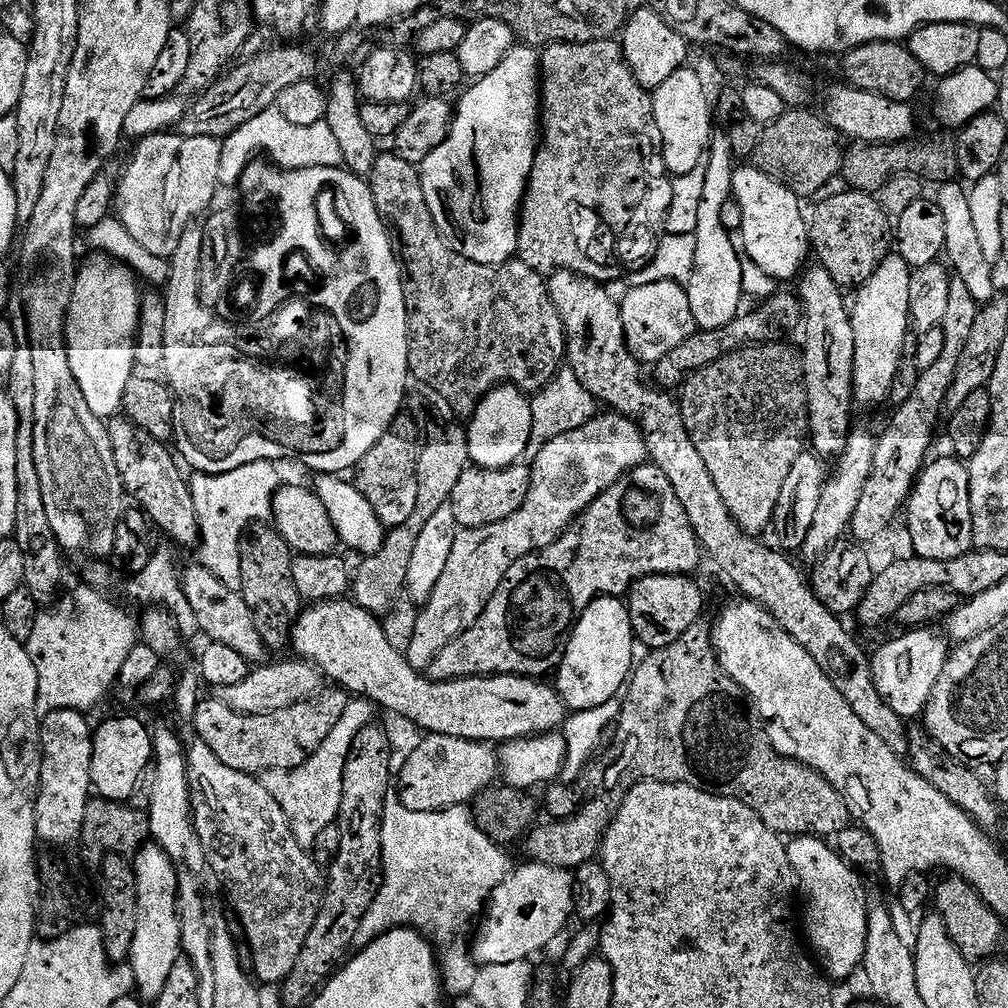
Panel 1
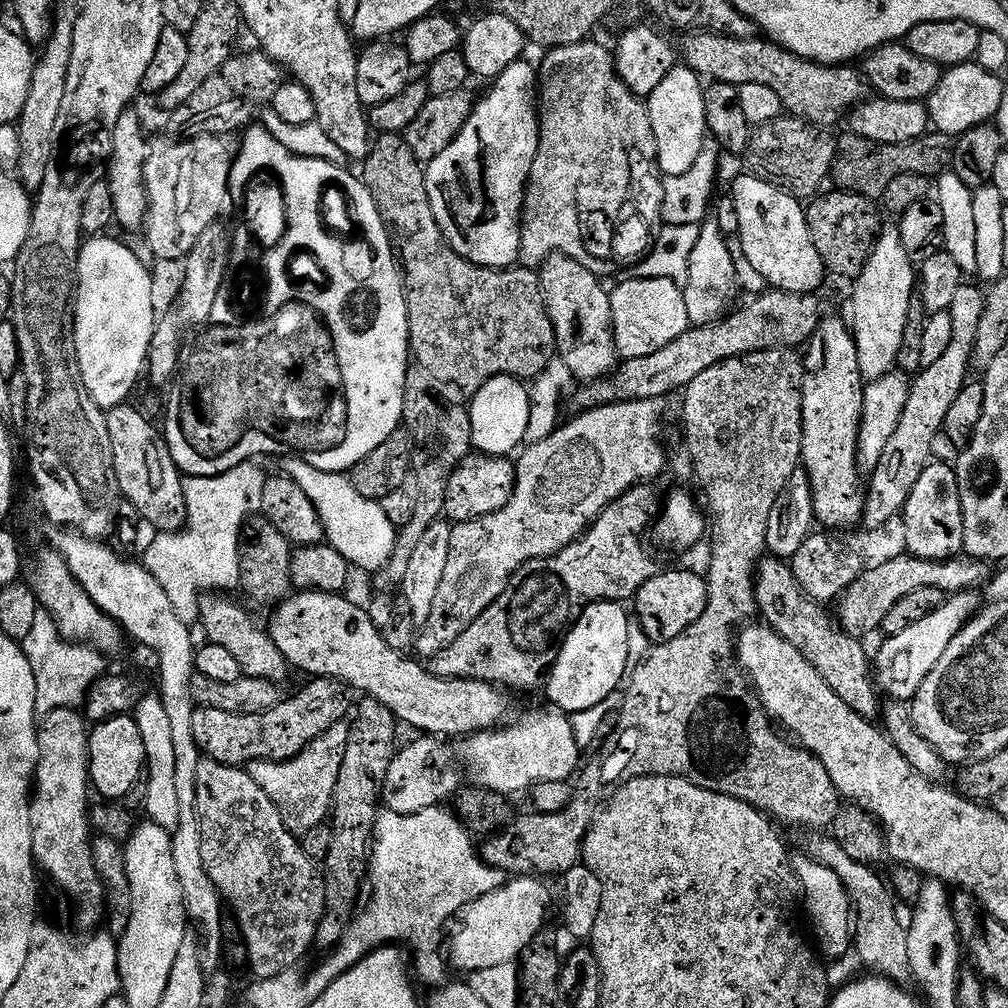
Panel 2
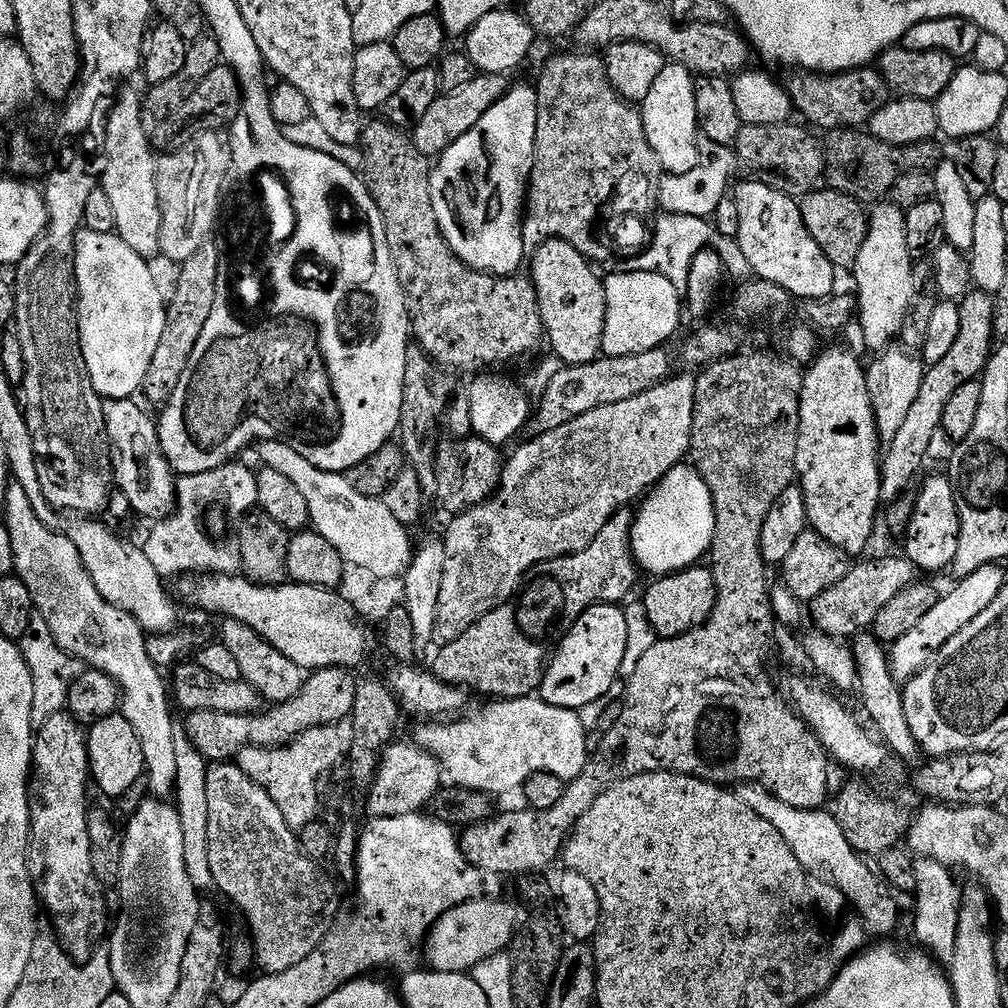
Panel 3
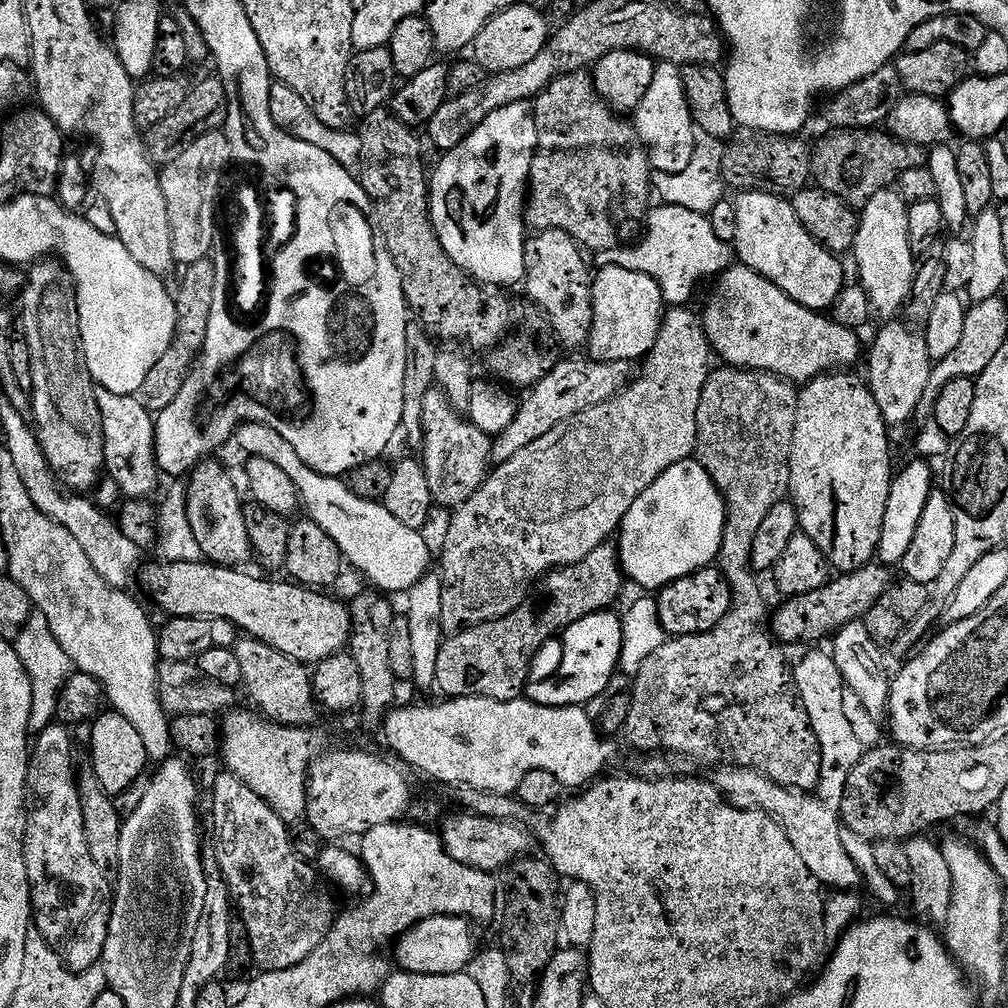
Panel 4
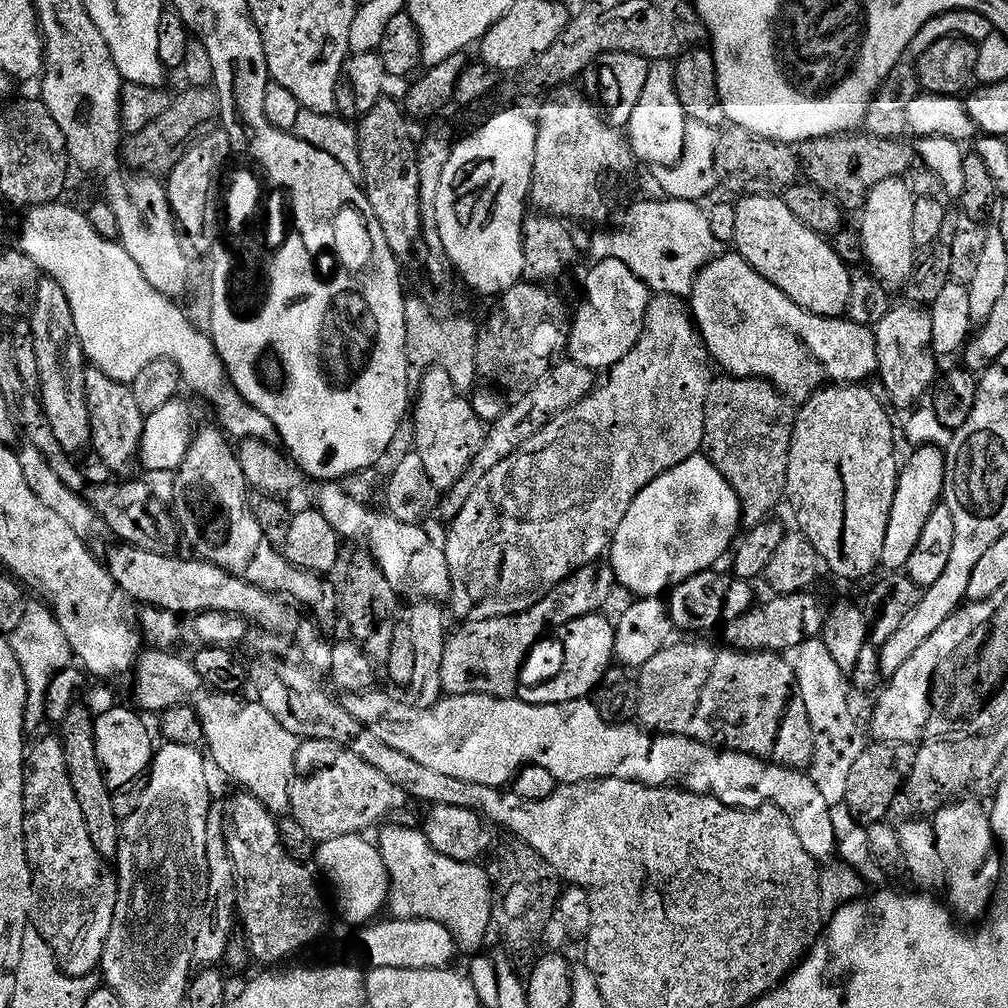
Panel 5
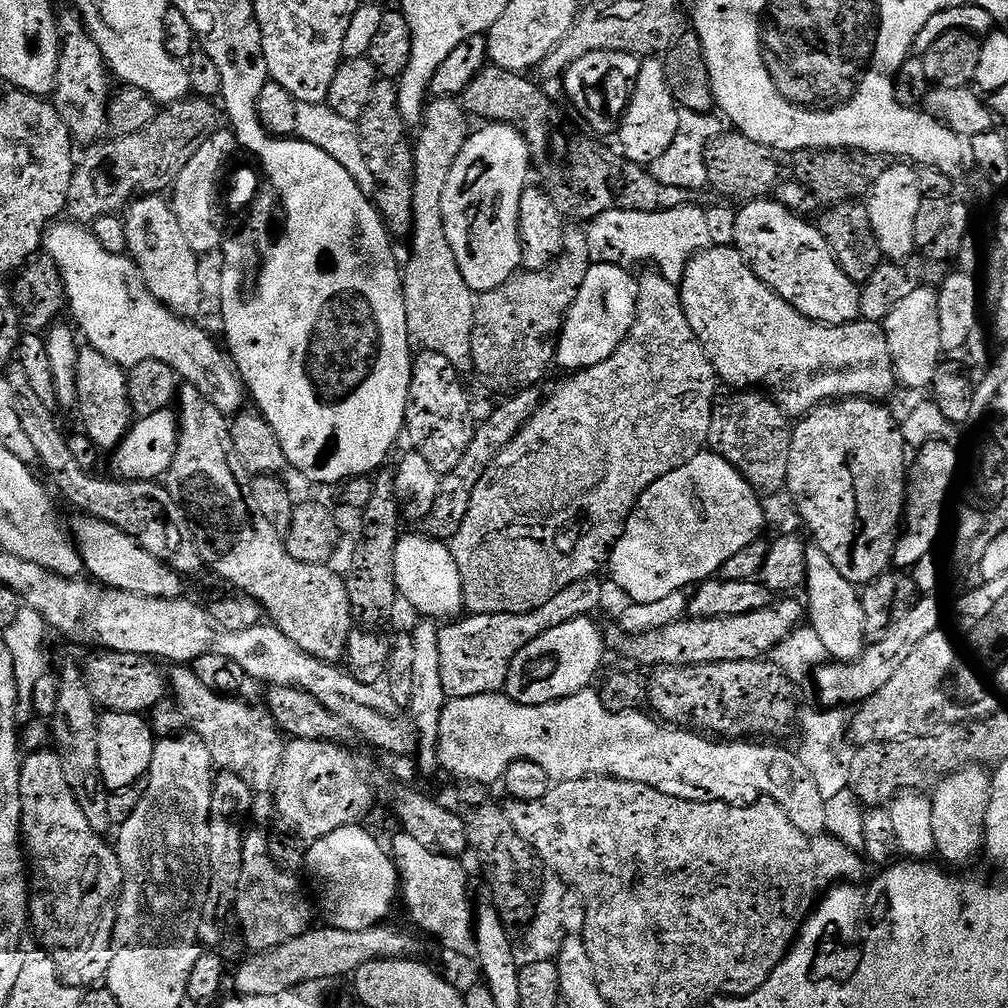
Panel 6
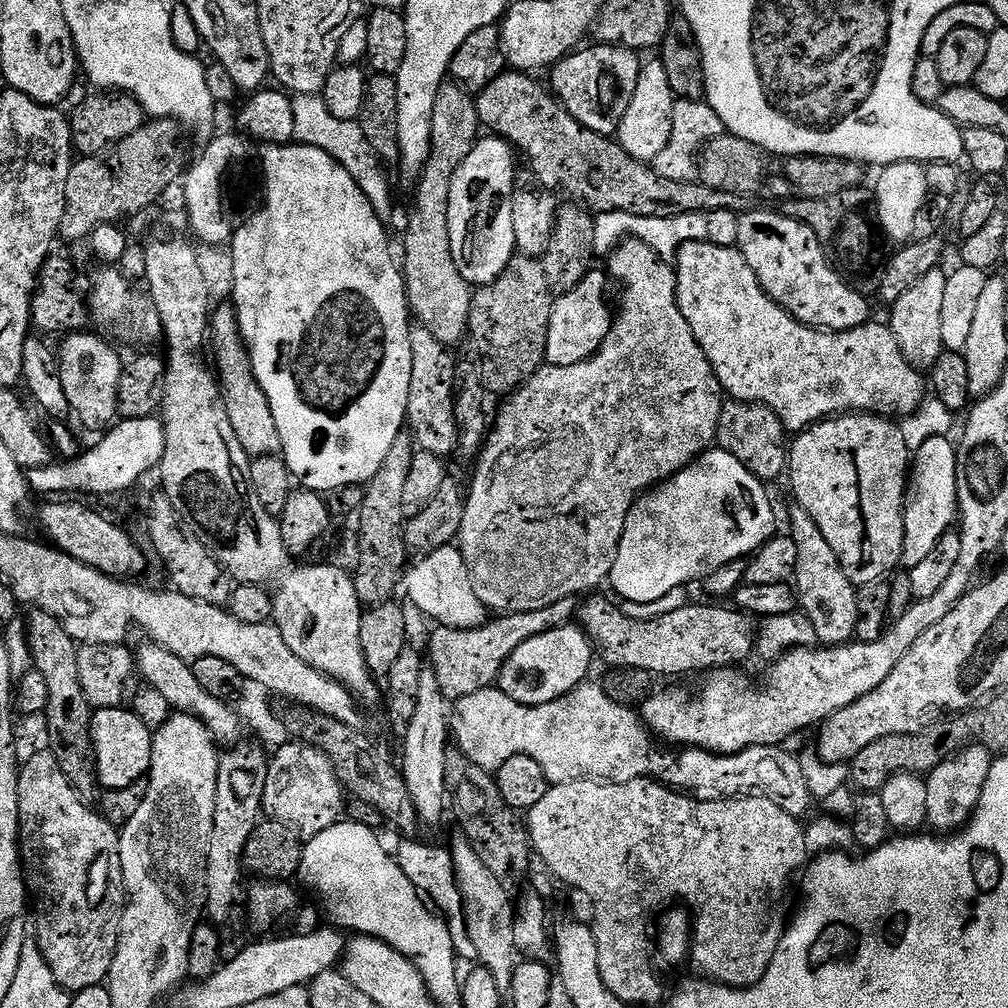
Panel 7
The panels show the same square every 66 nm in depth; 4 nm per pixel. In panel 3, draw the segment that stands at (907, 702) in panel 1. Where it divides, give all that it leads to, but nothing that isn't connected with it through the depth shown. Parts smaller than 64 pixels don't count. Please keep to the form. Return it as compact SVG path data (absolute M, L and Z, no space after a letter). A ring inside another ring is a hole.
M987 564L974 570L974 574L957 579L956 585L948 593L945 591L941 595L934 610L930 610L930 614L926 614L926 618L922 618L922 622L918 622L914 630L902 634L902 638L891 644L888 664L897 684L903 686L913 680L932 661L934 654L942 650L942 646L946 646L946 642L950 642L954 634L958 634L958 630L970 626L970 622L974 622L974 618L978 618L978 614L982 614L982 610L986 610L986 606L990 606L994 598L998 598L1000 591L1006 587L1002 569L1000 564Z

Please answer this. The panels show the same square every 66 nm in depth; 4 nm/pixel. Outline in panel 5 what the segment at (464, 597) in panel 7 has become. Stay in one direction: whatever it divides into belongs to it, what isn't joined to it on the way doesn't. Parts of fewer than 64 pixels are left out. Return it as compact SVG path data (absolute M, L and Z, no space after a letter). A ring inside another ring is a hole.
M328 482L321 488L324 489L320 492L318 511L345 541L368 540L367 551L397 594L404 598L416 596L414 598L437 602L447 601L451 597L452 583L444 549L423 532L425 529L421 525L407 525L383 511L375 512L375 507L346 498L339 483Z

